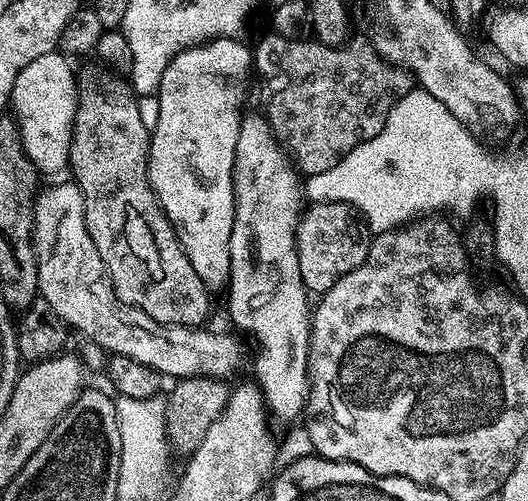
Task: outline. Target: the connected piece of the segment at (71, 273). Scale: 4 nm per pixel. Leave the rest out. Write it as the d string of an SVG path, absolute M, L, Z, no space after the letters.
M36 203L36 207L66 207L66 213L64 213L64 219L58 221L58 229L56 229L56 249L52 247L50 253L46 253L44 259L38 259L38 285L40 286L38 295L39 298L45 299L50 305L50 309L54 309L54 313L58 313L58 317L62 317L62 321L68 324L69 328L73 332L81 331L88 339L93 339L100 347L105 347L108 353L112 355L125 355L126 357L134 357L134 361L142 361L142 365L150 365L150 369L158 369L161 375L165 377L171 377L173 380L186 379L190 375L210 375L216 379L227 380L228 375L232 375L240 367L240 343L235 339L237 336L223 335L220 331L204 331L208 329L197 329L194 327L173 327L171 325L165 325L154 321L154 317L150 317L142 309L138 309L134 305L124 303L116 296L116 291L112 288L112 282L108 276L108 270L106 265L102 261L102 257L98 257L98 249L94 249L94 241L90 241L90 233L86 229L86 217L84 216L84 203Z

